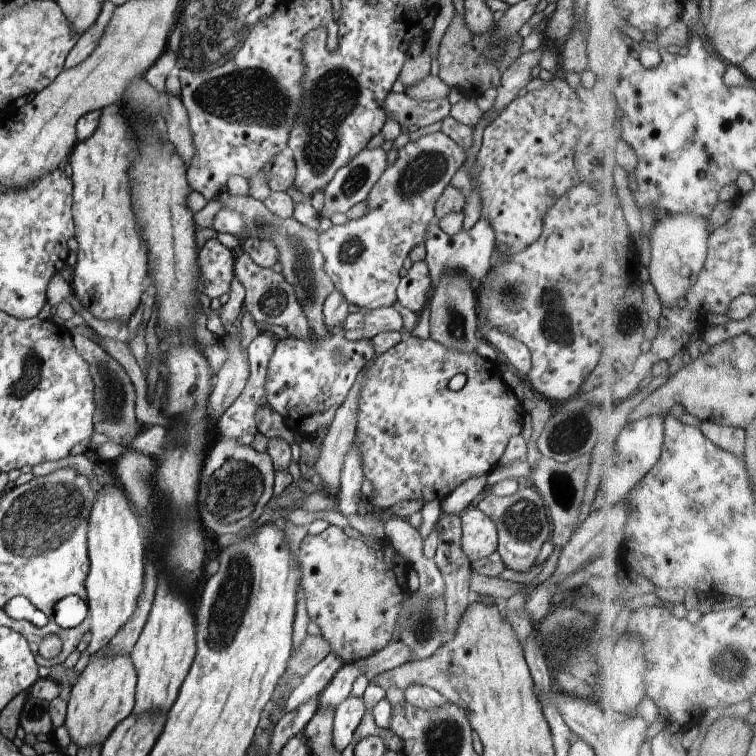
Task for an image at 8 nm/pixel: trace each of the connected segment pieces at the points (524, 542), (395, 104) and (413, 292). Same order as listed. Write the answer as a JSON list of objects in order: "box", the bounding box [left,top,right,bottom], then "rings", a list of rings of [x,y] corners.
[{"box":[477,484,553,572],"rings":[[[519,484],[518,491],[508,496],[485,493],[478,499],[477,507],[492,518],[499,536],[497,551],[504,564],[515,572],[527,572],[535,564],[542,546],[551,538],[553,531],[549,514],[538,489]]]},{"box":[384,92,452,126],"rings":[[[390,92],[384,98],[387,120],[396,120],[400,126],[428,126],[450,115],[452,104],[448,96],[430,101],[414,100],[405,93]]]},{"box":[396,260,431,314],"rings":[[[425,260],[416,261],[407,269],[396,289],[397,302],[404,308],[419,314],[429,304],[431,278]]]}]

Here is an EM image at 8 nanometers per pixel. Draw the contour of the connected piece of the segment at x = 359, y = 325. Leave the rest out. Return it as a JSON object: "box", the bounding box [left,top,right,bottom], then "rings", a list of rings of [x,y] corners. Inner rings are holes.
{"box":[344,307,403,342],"rings":[[[394,307],[368,310],[361,308],[356,313],[348,314],[344,323],[346,338],[350,342],[374,338],[377,334],[396,331],[402,332],[403,320],[400,312]]]}

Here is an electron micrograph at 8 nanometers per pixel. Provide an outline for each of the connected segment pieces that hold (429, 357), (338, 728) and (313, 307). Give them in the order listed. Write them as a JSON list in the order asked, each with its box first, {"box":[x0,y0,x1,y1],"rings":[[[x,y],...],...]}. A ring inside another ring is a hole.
[{"box":[354,334,526,512],"rings":[[[408,334],[402,342],[390,348],[386,352],[376,355],[373,361],[367,363],[361,370],[366,368],[364,384],[360,386],[360,400],[358,400],[358,414],[356,421],[354,446],[358,446],[362,461],[362,470],[365,478],[372,483],[374,492],[371,495],[371,504],[378,506],[383,512],[390,509],[399,502],[412,502],[421,500],[426,503],[430,499],[440,500],[445,498],[457,486],[465,480],[480,475],[487,475],[499,467],[500,459],[512,436],[518,436],[524,428],[524,417],[526,412],[523,402],[519,401],[514,390],[510,389],[502,380],[502,372],[496,361],[484,359],[478,353],[458,352],[454,348],[444,348],[442,344],[432,339],[422,340]]]},{"box":[332,695,366,752],"rings":[[[349,695],[337,707],[334,715],[334,726],[332,729],[332,742],[338,752],[343,752],[350,746],[354,730],[358,728],[366,705],[363,697]]]},{"box":[219,191,335,337],"rings":[[[223,191],[219,196],[223,208],[230,212],[238,212],[244,218],[244,222],[246,222],[244,238],[261,238],[264,242],[272,242],[278,248],[278,260],[283,266],[284,278],[294,288],[296,298],[304,310],[304,316],[308,320],[312,334],[320,337],[326,336],[328,330],[326,330],[323,316],[324,302],[334,292],[335,286],[324,270],[324,256],[318,246],[319,232],[300,224],[294,220],[293,216],[284,220],[274,216],[263,202],[254,200],[250,195],[230,195]]]}]

